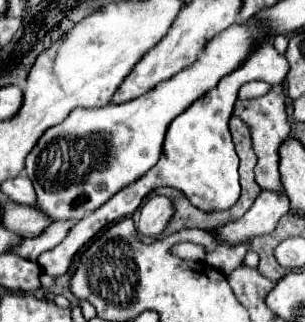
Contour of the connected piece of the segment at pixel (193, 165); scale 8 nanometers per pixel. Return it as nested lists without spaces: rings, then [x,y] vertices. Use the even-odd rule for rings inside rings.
[[[263,39],[255,47],[253,55],[249,55],[249,59],[241,65],[241,71],[235,71],[233,75],[227,75],[225,79],[221,79],[221,83],[213,91],[209,91],[201,99],[197,99],[197,103],[193,103],[189,109],[185,109],[169,125],[165,141],[163,141],[161,159],[141,179],[137,179],[129,187],[123,187],[103,207],[99,207],[97,211],[93,211],[87,217],[83,217],[81,221],[77,221],[75,227],[69,231],[69,235],[57,247],[39,255],[37,263],[41,265],[41,269],[51,277],[65,275],[71,269],[75,255],[101,229],[115,223],[117,219],[133,215],[135,209],[141,205],[143,197],[157,187],[179,189],[191,201],[193,207],[207,211],[207,213],[231,209],[237,203],[239,193],[241,193],[239,173],[237,173],[239,157],[235,153],[231,133],[229,133],[229,119],[231,119],[233,103],[237,101],[237,91],[241,85],[245,85],[249,81],[265,81],[269,85],[281,85],[281,83],[285,83],[287,73],[289,73],[287,59],[273,49],[271,39]]]

